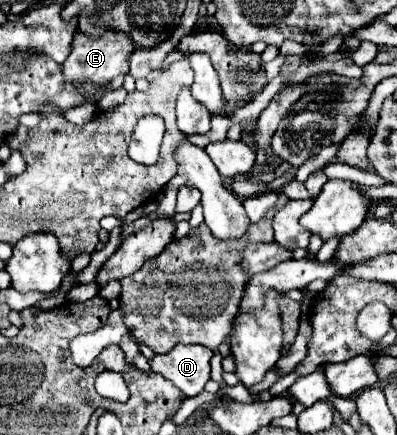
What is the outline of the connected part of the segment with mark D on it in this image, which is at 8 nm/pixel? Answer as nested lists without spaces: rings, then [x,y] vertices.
[[[178,344],[168,354],[154,356],[150,366],[156,374],[162,374],[186,396],[196,396],[210,380],[210,358],[212,350],[206,346]]]

